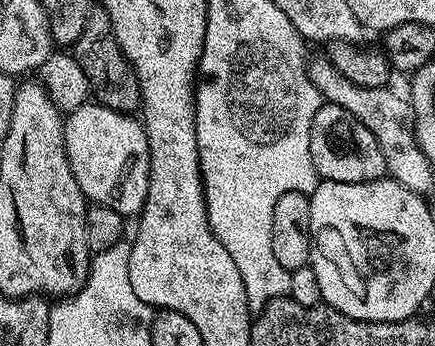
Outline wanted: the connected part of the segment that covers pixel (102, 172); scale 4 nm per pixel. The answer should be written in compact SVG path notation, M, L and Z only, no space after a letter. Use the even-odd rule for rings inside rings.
M90 101L68 112L65 121L67 161L79 189L90 204L115 209L122 217L140 216L147 201L149 149L145 124L133 115L121 115Z

